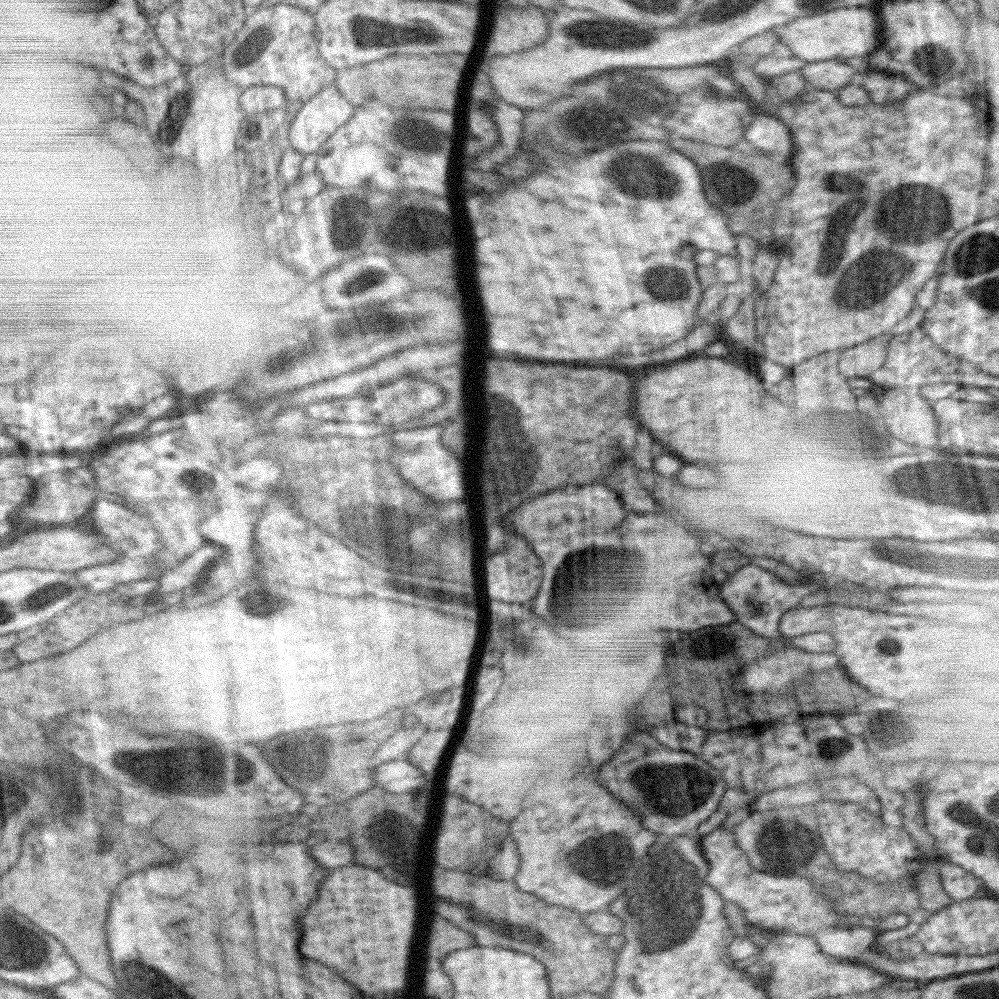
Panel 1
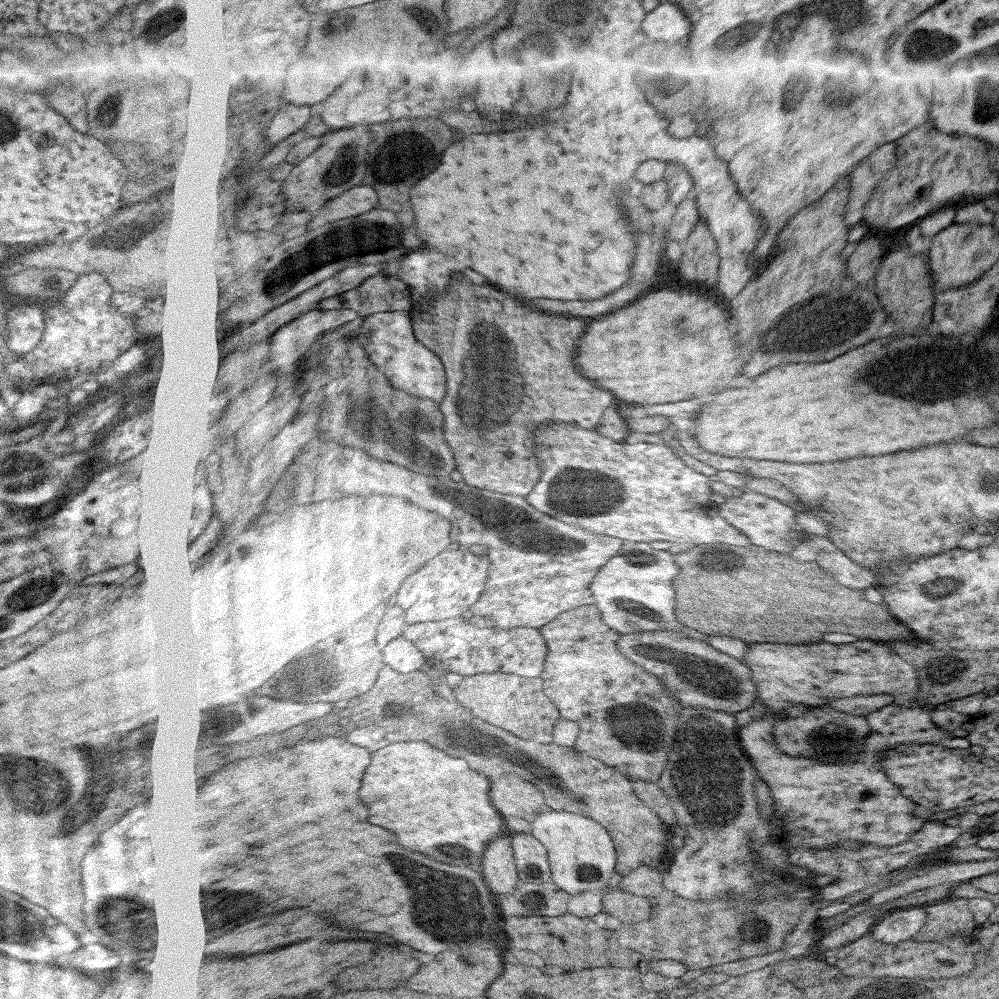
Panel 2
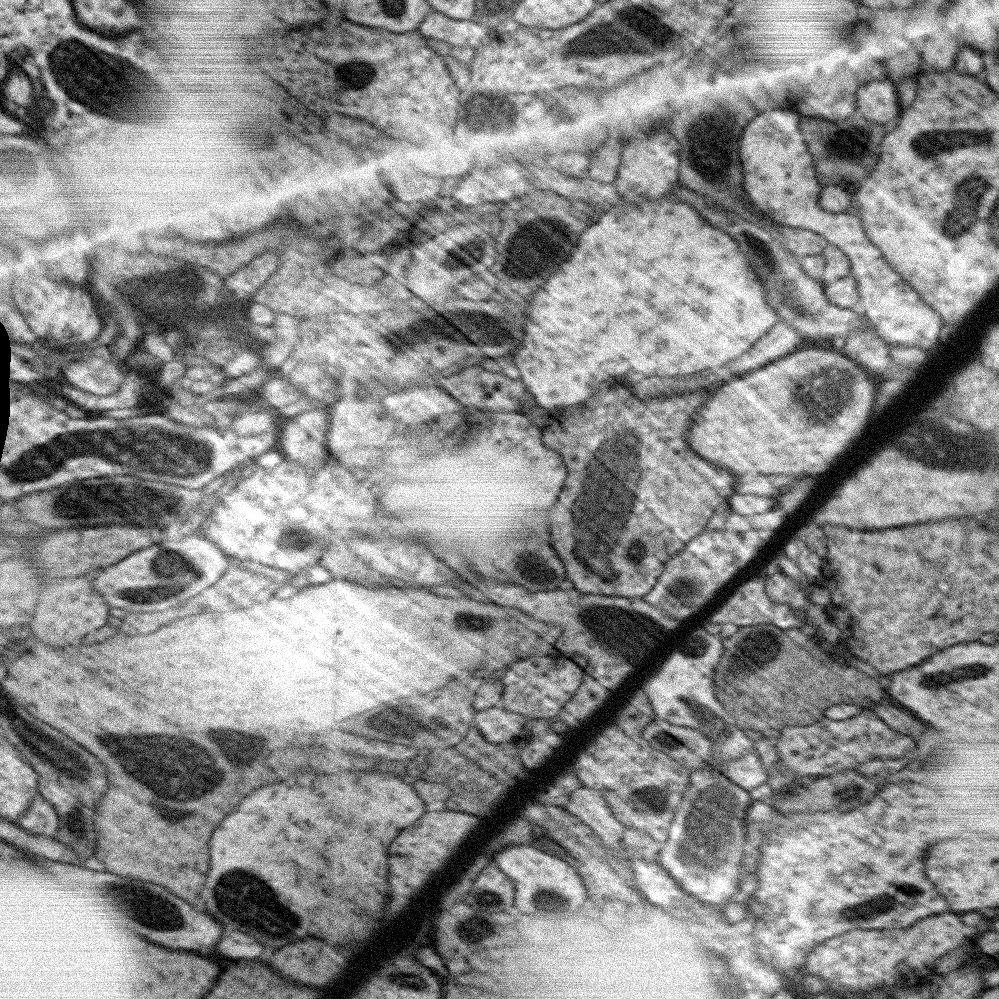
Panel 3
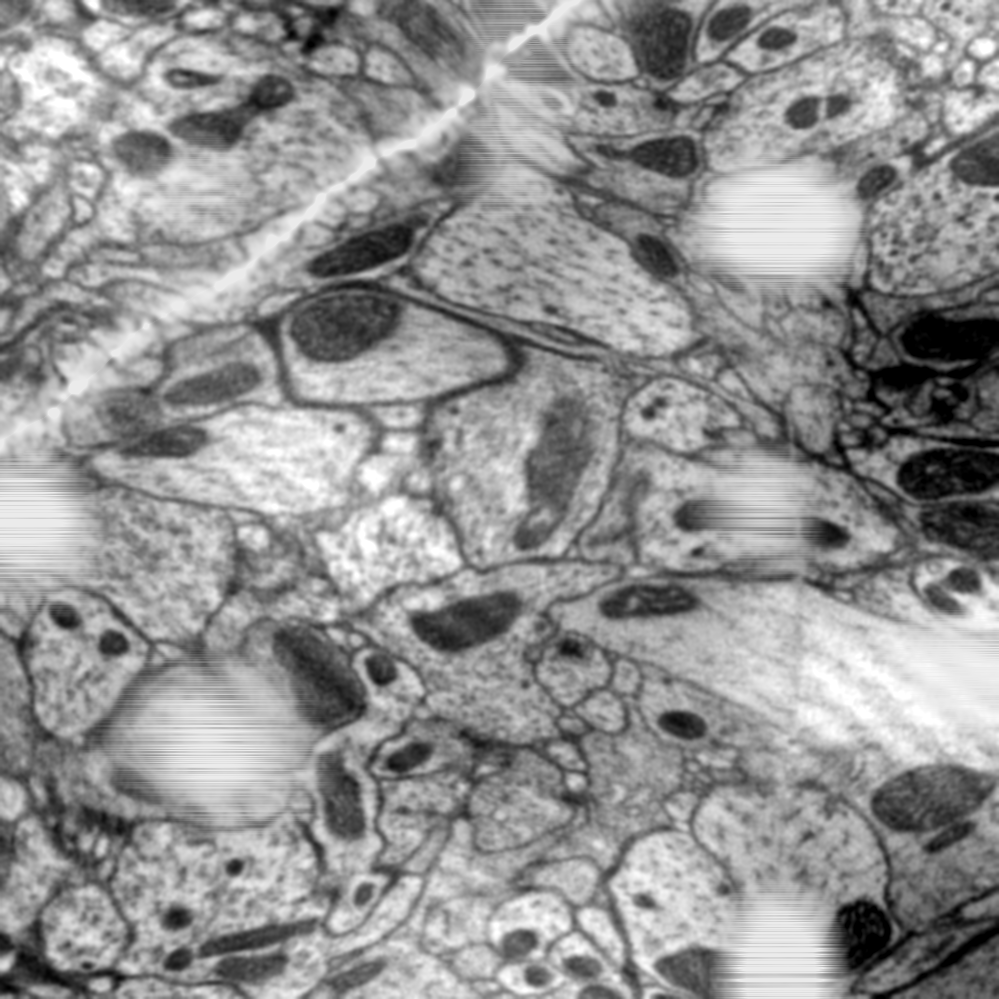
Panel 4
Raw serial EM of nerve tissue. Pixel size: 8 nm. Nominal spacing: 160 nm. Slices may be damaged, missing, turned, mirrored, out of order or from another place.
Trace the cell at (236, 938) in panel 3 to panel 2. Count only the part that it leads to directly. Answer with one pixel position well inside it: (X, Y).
(94, 958)

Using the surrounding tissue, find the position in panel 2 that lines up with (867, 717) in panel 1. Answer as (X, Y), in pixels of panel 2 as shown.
(925, 653)

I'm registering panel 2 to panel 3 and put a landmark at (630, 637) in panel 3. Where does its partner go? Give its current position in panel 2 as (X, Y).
(520, 530)

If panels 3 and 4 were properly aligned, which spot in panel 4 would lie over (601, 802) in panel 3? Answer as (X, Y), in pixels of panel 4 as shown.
(452, 834)

